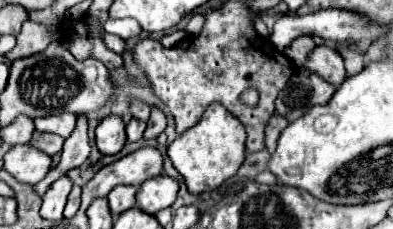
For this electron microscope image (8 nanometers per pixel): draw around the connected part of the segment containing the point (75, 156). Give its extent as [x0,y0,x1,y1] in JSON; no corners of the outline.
[34,115,90,195]

